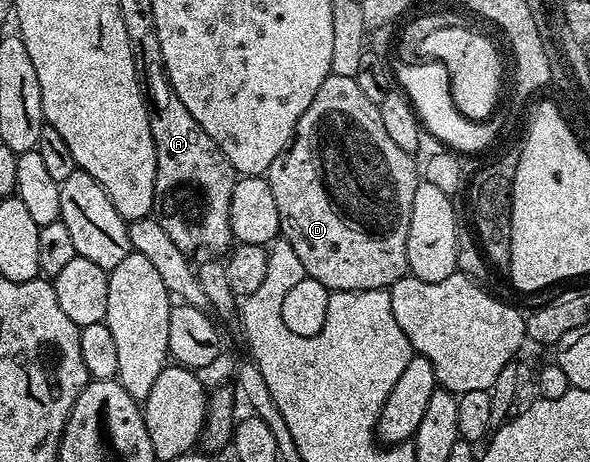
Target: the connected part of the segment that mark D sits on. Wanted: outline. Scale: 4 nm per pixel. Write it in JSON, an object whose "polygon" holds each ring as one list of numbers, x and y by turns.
{"polygon":[[331,74,316,89,316,97,312,97,312,105,304,109,300,121,294,130,294,138,291,139,289,147,279,153,276,161,267,169,264,178,272,189,272,197,276,200,276,213,278,214,278,229,281,238,292,245,296,257,300,257,300,265,303,272,309,278,320,281,326,290,332,291,385,291,393,287,396,280,407,274,406,265,406,242,408,241,408,221,412,213,412,197,416,197,416,189,420,182,420,167,414,164,415,156,411,152,400,149,400,145,395,145,392,137,388,137,388,132,384,129,384,121,380,121,378,104,373,103,360,89,357,78,340,77]]}

